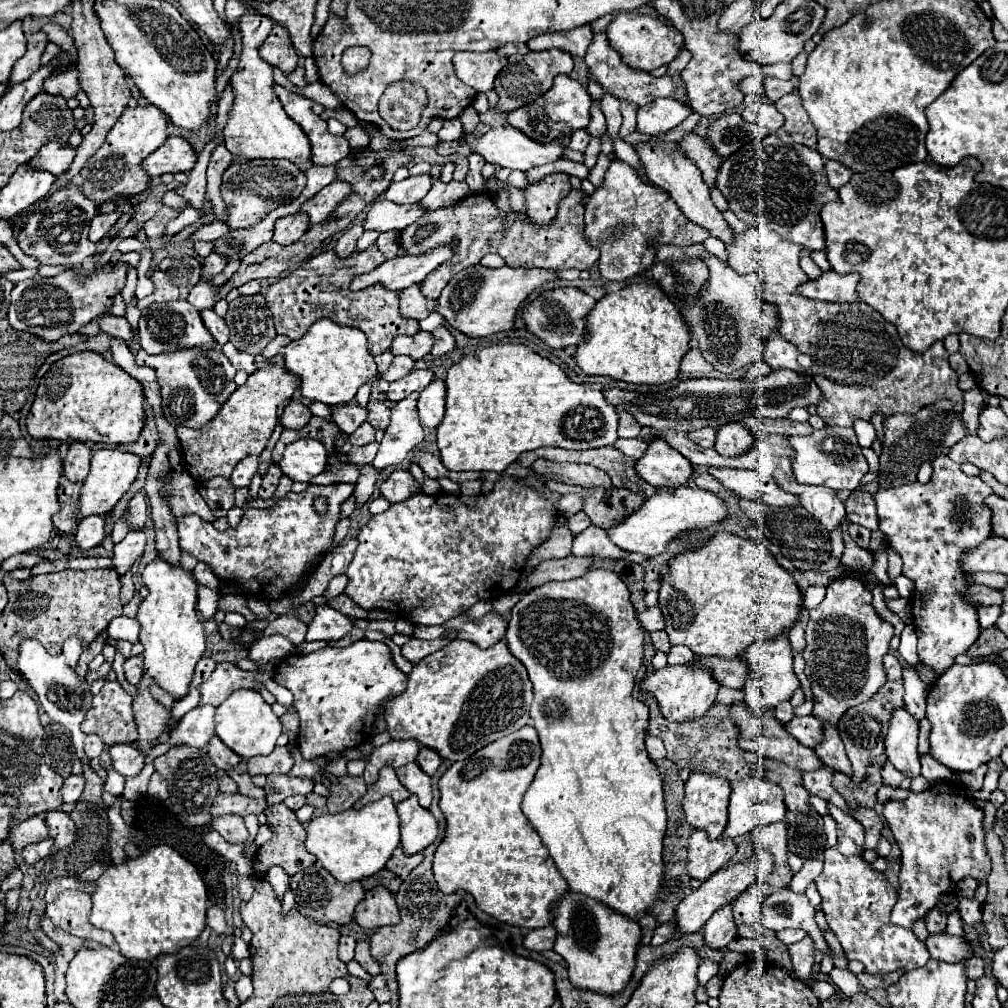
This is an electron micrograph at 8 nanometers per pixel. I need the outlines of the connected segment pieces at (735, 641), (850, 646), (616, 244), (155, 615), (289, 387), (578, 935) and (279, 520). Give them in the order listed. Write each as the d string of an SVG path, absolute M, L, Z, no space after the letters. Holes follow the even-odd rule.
M718 533L704 547L674 557L670 561L670 575L662 579L658 601L672 645L686 645L698 657L718 655L724 659L738 659L752 643L764 643L786 633L800 619L804 607L794 577L764 547L732 533Z
M852 577L838 579L826 587L824 601L810 611L806 627L806 675L814 691L814 715L828 725L838 725L840 717L854 705L860 705L886 683L882 657L894 635L890 623L884 623L874 607L868 587Z
M614 159L610 163L604 187L596 189L596 193L590 195L590 201L586 205L584 235L588 245L600 249L598 265L602 277L608 281L628 281L646 273L648 267L654 265L656 249L652 247L656 247L658 243L688 247L710 237L708 231L684 219L684 213L676 207L676 203L672 203L668 193L660 191L656 185L642 183L636 171L620 159ZM618 227L624 227L624 231L620 237L614 237L612 233Z
M156 557L150 565L146 565L142 579L150 591L150 595L142 601L142 605L138 609L138 617L136 617L142 623L140 643L144 645L144 673L148 673L172 699L180 701L190 693L192 671L206 649L206 633L204 633L204 627L196 615L196 599L198 599L196 587L198 585L194 581L192 573L184 571L182 567L172 567L162 557Z
M266 365L256 371L256 375L250 375L244 387L238 387L228 401L218 411L216 419L202 425L200 429L188 429L178 427L178 439L182 447L182 457L186 471L190 477L202 485L204 481L212 477L224 477L230 479L234 467L248 455L260 455L278 425L278 405L288 401L292 393L298 389L300 377L292 375L280 365Z
M566 893L560 901L552 903L554 929L558 933L554 951L568 963L570 981L576 987L590 989L604 995L620 993L632 977L636 963L636 949L640 943L640 925L618 911L610 911L604 903L580 893Z
M336 483L336 485L308 485L304 493L292 493L276 503L274 509L246 509L244 517L238 525L238 529L226 529L226 531L216 531L210 523L202 521L196 515L186 515L176 519L178 527L178 537L180 537L180 549L198 561L210 565L210 569L216 573L218 579L228 581L242 589L248 599L260 599L260 601L274 601L290 593L290 589L306 579L306 571L312 567L312 561L320 561L326 553L330 553L334 547L334 527L338 523L338 513L340 505L352 495L354 485L352 483ZM324 497L328 503L328 509L324 515L314 511L314 499Z

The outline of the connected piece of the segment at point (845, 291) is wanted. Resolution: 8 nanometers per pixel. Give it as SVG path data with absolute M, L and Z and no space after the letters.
M828 271L820 279L804 283L804 287L800 287L800 293L808 299L820 299L830 303L854 303L858 301L858 281L860 275L838 275L836 271Z

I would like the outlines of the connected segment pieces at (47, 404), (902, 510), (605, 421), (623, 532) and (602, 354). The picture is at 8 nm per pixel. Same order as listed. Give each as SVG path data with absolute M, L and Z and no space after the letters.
M82 351L68 355L50 367L36 391L26 427L34 439L128 445L138 439L144 419L142 385L102 355Z
M948 455L936 457L936 461L934 461L934 473L932 473L932 479L930 479L928 483L916 481L916 483L908 483L908 485L900 485L900 487L880 489L880 491L874 493L876 513L878 513L878 527L880 527L880 531L884 533L886 541L888 541L888 547L894 549L894 551L902 557L902 575L906 575L908 579L912 579L914 585L916 585L914 597L912 597L912 601L914 601L914 603L912 603L912 615L914 615L914 631L916 631L916 635L918 635L918 659L920 659L922 665L930 667L930 669L936 673L936 677L940 677L950 665L954 665L954 657L960 655L960 653L966 653L966 651L974 645L974 641L978 639L978 635L980 635L980 625L978 625L976 607L974 607L972 603L966 603L966 601L962 599L962 595L960 595L960 591L964 591L964 589L968 587L968 583L966 583L966 575L960 571L960 567L956 567L956 559L958 559L964 551L968 551L968 547L974 547L976 543L982 543L984 539L990 537L990 511L988 511L988 509L984 507L984 503L982 503L990 493L992 493L992 489L990 489L980 477L968 477L968 475L964 475L962 469L958 467L958 463L954 463Z
M498 343L462 357L460 363L448 369L446 391L446 415L438 425L436 445L444 467L450 471L502 473L524 451L548 445L562 449L600 449L614 445L618 439L618 413L598 387L572 383L556 363L520 343Z
M678 487L676 491L658 489L642 507L628 515L620 525L608 529L608 537L628 553L642 553L648 557L664 553L664 549L684 533L704 531L728 517L728 507L724 501L712 493L698 487Z
M640 281L596 301L586 317L586 333L574 359L586 375L606 375L634 385L660 385L678 377L680 361L688 349L690 331L674 303L656 283Z

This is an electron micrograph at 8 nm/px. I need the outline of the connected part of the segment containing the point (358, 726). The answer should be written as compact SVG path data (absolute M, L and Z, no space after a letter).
M360 639L348 647L324 647L308 655L288 655L284 657L274 673L274 681L286 687L294 695L294 709L300 715L300 733L296 737L298 749L304 759L316 759L330 751L344 751L358 747L372 735L372 725L380 701L386 697L396 697L406 687L406 675L394 665L390 649L380 641Z

